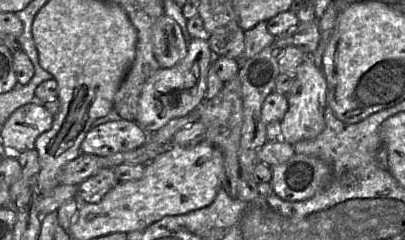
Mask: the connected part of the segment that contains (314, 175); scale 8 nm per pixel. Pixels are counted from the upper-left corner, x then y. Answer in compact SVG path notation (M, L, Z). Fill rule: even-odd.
M294 154L271 170L269 183L273 193L289 202L312 198L333 179L331 167L326 162L304 154Z

